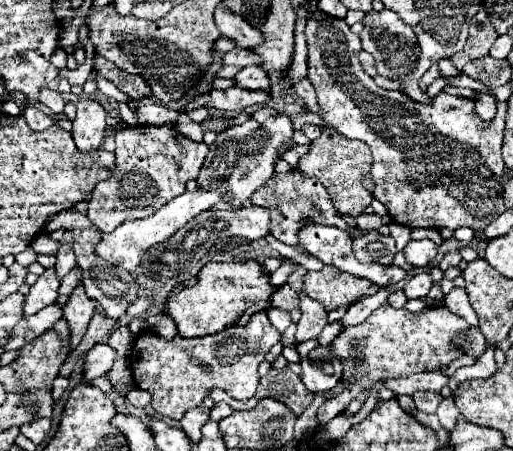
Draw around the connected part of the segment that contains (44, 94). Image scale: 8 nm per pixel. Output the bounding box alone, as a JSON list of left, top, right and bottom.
[39,88,65,114]

